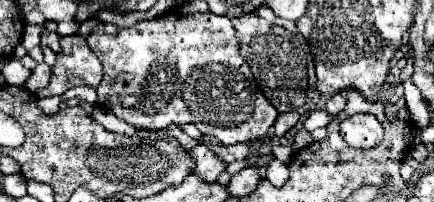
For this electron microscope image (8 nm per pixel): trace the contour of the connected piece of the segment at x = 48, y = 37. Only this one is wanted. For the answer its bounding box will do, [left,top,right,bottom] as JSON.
[41,23,59,53]

